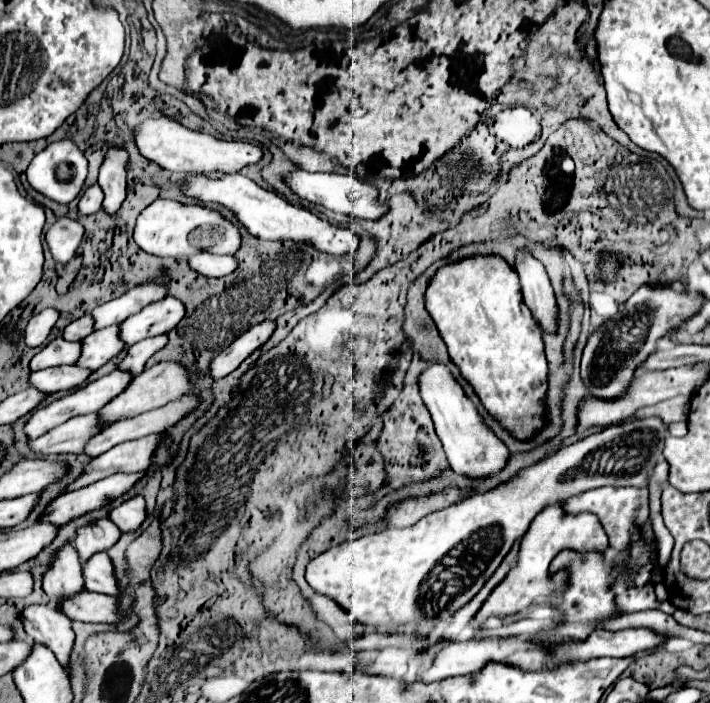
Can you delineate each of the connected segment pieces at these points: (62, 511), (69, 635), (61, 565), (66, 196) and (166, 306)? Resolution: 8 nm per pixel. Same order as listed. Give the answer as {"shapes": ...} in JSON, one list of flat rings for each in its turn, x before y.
{"shapes":[[[118,472,114,476,108,476,104,480,98,480,90,486,84,486,80,490,72,490,60,498,56,498,42,520,50,520,54,524,66,524,74,518,80,518,88,512,94,512,98,508,108,506,110,502,118,500,120,496,128,494,138,480,142,480,146,472,134,472,134,474,124,474]],[[50,604,28,606,22,614,22,624,34,642,50,648,62,668,68,668,70,652,74,646,74,630,66,614,54,612]],[[70,544,56,554,56,560,44,574,42,588,48,594,50,602,56,606,56,610,60,610,66,598,86,590,78,552]],[[58,140,58,142,48,144,42,152,38,152,34,156,34,160,30,162,30,166,26,170,26,176,28,176,30,186,36,192,44,194,46,198,50,198,54,202,70,204,84,186,86,166,88,166,88,162,84,158,84,152,72,140]],[[166,296,164,300,148,304,142,312,126,318,120,326,120,336,128,346,132,346,144,338,170,332,178,326,184,314,184,304,174,296]]]}

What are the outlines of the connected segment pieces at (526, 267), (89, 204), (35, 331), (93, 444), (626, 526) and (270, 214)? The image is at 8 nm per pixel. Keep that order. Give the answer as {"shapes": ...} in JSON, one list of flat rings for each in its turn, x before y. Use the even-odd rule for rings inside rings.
{"shapes":[[[520,250,516,272,520,276,524,304,530,308,532,318,544,332,554,334,558,330,558,304,544,266,526,250]],[[92,184,86,188,86,192,82,194,80,202,78,202,78,208,80,208,80,214,92,214,92,212,98,212,102,208,102,200,104,200,104,194,102,194,102,188,98,184]],[[46,308,40,314,36,314,34,318,30,318,30,322,26,326,26,332,24,332,26,344,32,346,32,348,34,346,42,346,58,318,60,318,60,312,54,310,54,308]],[[186,394,162,408,142,412,134,418,116,422,110,428,106,428,102,434,94,436,86,444,84,452,90,456,100,456,102,452,114,448,116,444,122,444,128,440,138,440,148,434,164,432,164,430,176,426,180,420,184,420,190,412,194,412,200,406,200,402,202,402,202,398,198,394]],[[604,486,604,488,594,488,588,492,582,492,580,496,572,496,566,500,566,510,568,512,594,512,600,520,602,526,606,528,606,534,610,538,612,548,622,548,626,544,626,536,630,536,630,524,634,524,634,516,638,516,638,524,644,524,648,520,648,488,614,488,614,486]],[[242,174,224,176,220,180,210,180,206,176,192,176,192,180,186,182,184,186,184,194,198,198,202,202,218,202,230,208,236,214,238,222,244,224,248,232,260,240,282,240,282,242,290,240,296,244,308,244,318,252,326,252,332,256,354,254,360,246,360,236,354,230,344,226,332,226,330,222,320,220,308,208,292,206,286,198,278,196,274,190,264,190]]]}

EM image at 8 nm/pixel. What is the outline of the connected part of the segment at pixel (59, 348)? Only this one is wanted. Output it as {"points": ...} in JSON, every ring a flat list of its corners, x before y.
{"points":[[56,338,32,358,30,368,32,370,44,370,44,368,50,368,50,366,76,364,80,354,82,354,80,342,68,342,64,338]]}

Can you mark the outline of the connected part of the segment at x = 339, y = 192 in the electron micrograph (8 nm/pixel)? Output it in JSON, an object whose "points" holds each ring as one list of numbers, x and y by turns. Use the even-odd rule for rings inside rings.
{"points":[[296,170,286,176,286,182,300,198,320,204,332,212,342,212,356,220,378,220,388,212,388,204,378,200,378,188,356,176,344,176,344,174,336,174,336,172,334,174,316,174,316,172]]}

